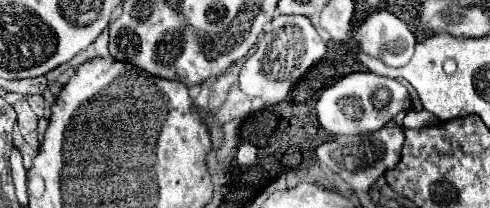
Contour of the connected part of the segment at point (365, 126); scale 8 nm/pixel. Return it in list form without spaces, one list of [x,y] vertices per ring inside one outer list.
[[[354,72],[334,86],[324,90],[316,104],[318,120],[330,134],[366,134],[376,132],[388,124],[398,112],[412,110],[408,90],[394,78],[378,76],[374,72]]]

